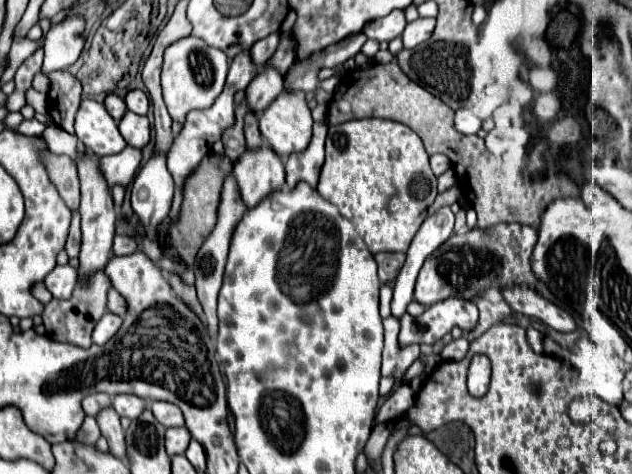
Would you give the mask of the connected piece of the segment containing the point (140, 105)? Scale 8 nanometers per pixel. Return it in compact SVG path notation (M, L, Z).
M133 89L125 95L125 105L127 105L127 111L133 111L137 115L147 115L149 111L149 99L139 89Z

